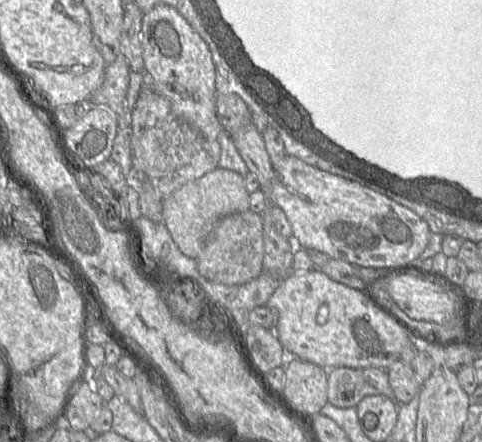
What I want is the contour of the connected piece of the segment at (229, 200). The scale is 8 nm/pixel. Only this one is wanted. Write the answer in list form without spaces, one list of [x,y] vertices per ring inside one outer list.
[[[216,168],[202,177],[186,183],[163,199],[163,223],[179,250],[187,257],[197,259],[208,236],[218,221],[226,215],[248,211],[249,193],[244,177],[230,170]]]

